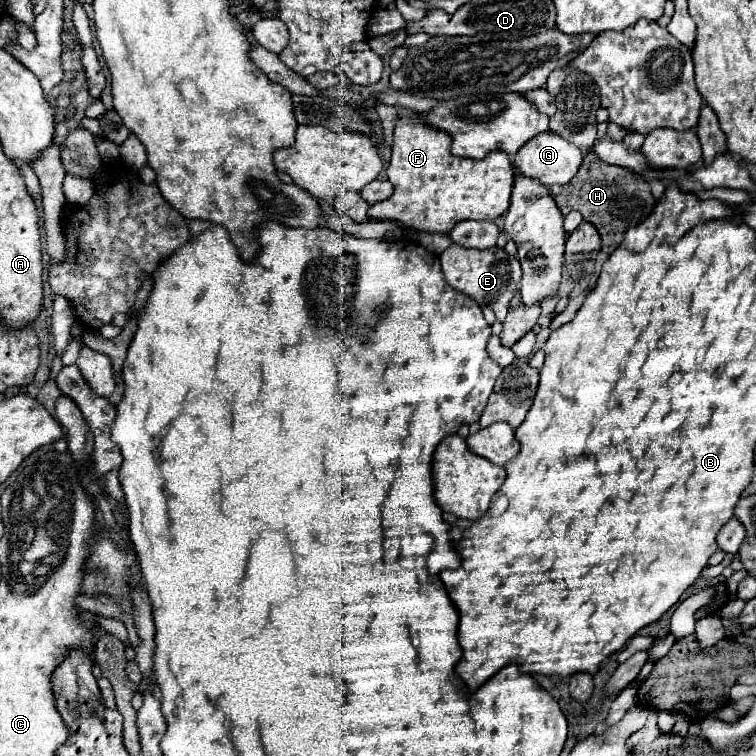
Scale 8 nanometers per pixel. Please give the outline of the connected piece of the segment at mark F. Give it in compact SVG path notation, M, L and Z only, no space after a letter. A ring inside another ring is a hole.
M408 109L400 113L394 131L392 161L386 171L394 193L390 199L372 205L368 215L378 221L398 221L424 233L450 233L456 223L468 219L494 221L506 213L514 185L514 167L508 155L492 151L482 161L454 157L448 135L434 127L424 127Z

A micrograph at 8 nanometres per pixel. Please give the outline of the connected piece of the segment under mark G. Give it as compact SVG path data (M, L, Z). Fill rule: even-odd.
M544 131L528 141L514 157L514 167L538 179L544 185L570 183L582 165L582 151L556 135L554 131Z

